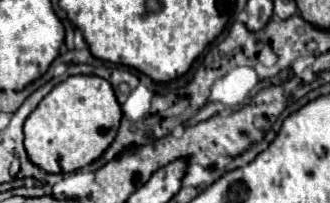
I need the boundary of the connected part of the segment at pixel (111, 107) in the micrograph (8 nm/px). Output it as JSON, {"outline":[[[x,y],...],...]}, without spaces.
{"outline":[[[73,75],[51,89],[25,121],[25,149],[31,163],[45,173],[71,173],[103,155],[113,143],[123,113],[113,87],[93,75]]]}

